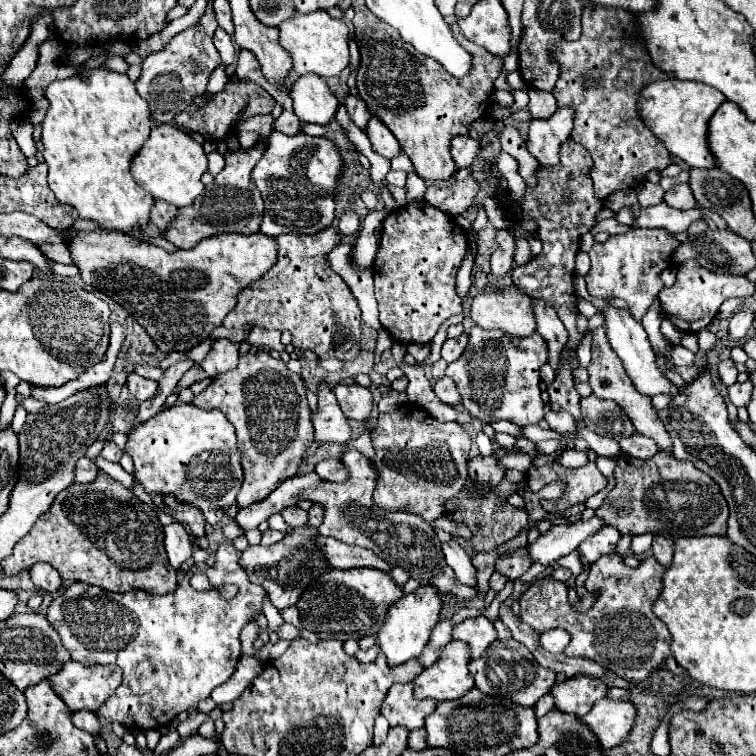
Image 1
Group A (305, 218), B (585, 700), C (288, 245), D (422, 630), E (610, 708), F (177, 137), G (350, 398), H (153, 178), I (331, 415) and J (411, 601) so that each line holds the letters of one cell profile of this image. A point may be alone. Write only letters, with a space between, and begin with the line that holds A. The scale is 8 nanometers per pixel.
A
B
C
D J
E
F H
G
I

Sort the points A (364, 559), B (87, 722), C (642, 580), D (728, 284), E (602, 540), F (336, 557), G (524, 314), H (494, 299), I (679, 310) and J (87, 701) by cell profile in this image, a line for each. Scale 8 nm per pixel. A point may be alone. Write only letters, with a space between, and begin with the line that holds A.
A F
B
C
D I
E
G H
J

